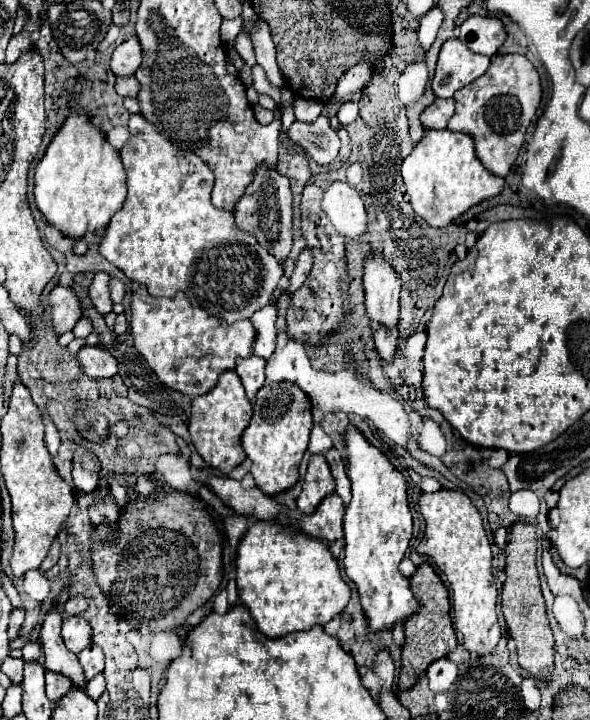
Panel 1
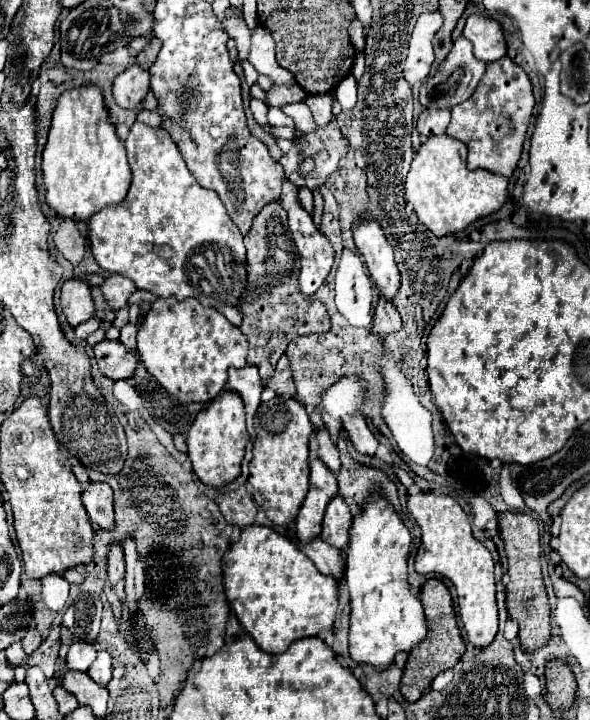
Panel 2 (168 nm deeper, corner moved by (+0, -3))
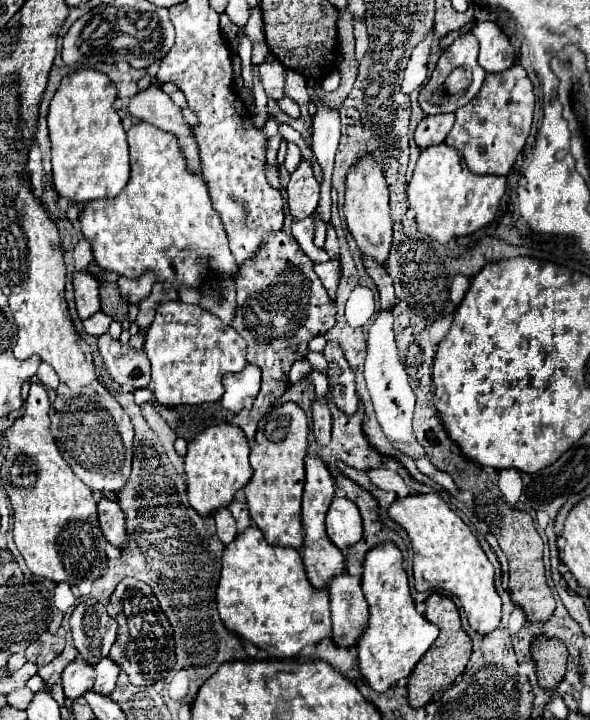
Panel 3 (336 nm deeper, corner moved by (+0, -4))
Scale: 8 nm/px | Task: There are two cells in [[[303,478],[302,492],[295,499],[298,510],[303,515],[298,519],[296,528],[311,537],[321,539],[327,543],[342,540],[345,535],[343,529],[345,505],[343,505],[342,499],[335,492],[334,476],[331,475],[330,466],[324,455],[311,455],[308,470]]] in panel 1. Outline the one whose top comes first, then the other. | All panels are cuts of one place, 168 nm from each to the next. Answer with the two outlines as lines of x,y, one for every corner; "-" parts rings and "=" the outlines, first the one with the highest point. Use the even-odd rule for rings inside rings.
311,455
308,470
303,477
302,492
297,497
298,510
309,514
319,507
327,495
335,492
336,483
324,455
=
336,492
330,493
312,513
303,514
296,528
325,542
342,540
345,505

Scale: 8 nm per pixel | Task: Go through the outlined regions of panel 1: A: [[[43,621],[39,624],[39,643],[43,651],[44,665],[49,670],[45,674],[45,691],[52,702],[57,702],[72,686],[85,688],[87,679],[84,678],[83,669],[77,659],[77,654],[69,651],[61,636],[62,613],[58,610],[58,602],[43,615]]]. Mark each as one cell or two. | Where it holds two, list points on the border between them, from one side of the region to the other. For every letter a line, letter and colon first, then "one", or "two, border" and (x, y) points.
A: two, border (48, 670), (64, 674), (73, 685)

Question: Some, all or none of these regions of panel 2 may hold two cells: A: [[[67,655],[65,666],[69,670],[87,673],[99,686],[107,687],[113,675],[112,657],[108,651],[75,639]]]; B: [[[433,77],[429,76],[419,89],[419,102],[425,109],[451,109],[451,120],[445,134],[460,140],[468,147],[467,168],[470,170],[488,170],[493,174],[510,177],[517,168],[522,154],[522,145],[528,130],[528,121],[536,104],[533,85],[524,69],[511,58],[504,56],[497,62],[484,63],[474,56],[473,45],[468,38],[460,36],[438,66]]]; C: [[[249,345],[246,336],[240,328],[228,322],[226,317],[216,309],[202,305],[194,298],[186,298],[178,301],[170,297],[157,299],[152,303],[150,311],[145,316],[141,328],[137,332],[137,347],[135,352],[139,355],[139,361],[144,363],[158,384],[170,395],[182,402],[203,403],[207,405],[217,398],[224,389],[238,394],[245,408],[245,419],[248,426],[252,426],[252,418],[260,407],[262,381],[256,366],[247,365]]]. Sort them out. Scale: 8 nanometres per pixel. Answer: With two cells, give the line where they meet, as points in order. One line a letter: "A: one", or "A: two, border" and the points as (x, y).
A: two, border (98, 648), (94, 661), (87, 672)
B: two, border (487, 63), (480, 81), (471, 95), (451, 109)
C: two, border (247, 365), (241, 367), (232, 366), (227, 371), (225, 388)

